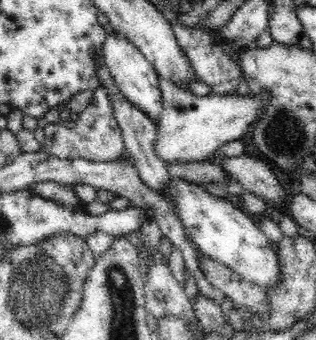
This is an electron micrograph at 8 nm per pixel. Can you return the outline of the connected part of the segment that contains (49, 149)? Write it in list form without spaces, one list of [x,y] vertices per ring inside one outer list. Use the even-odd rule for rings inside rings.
[[[99,86],[87,97],[90,101],[80,113],[75,115],[75,127],[65,127],[63,122],[48,123],[40,132],[40,152],[49,157],[57,157],[63,161],[87,159],[91,162],[118,160],[124,150],[122,129],[115,117],[115,105],[109,97],[109,89]]]

